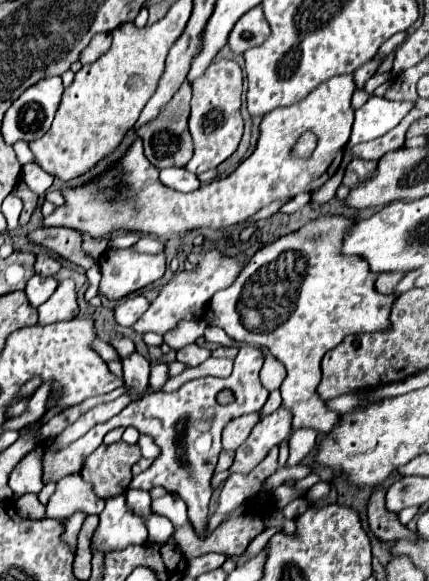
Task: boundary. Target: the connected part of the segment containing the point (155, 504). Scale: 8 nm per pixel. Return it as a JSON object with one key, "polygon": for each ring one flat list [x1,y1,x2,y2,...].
{"polygon":[[166,493,166,495,160,497,160,499,152,499,150,511,152,511,154,515,162,515,162,517,170,519,174,527,188,523,186,503,184,503,180,497,172,495,172,493]]}

